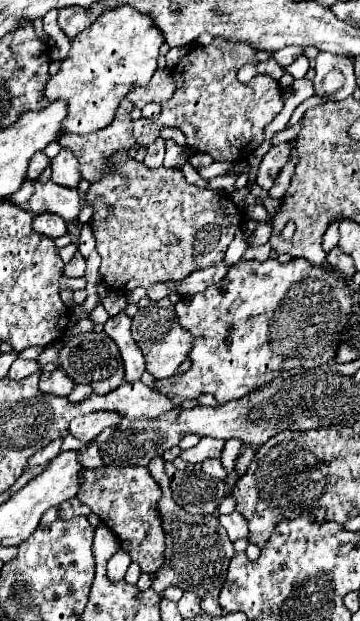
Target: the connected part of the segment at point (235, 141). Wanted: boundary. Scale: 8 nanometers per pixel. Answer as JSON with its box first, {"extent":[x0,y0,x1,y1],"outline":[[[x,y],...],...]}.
{"extent":[132,39,284,161],"outline":[[[216,39],[202,49],[192,49],[172,71],[176,91],[172,99],[164,103],[160,115],[132,121],[136,143],[148,147],[160,137],[164,127],[180,127],[190,153],[208,153],[214,161],[246,161],[264,143],[266,125],[272,123],[284,105],[282,91],[270,75],[258,73],[250,83],[240,83],[236,79],[242,65],[256,63],[254,53],[256,49],[248,43],[228,43],[224,39]]]}

